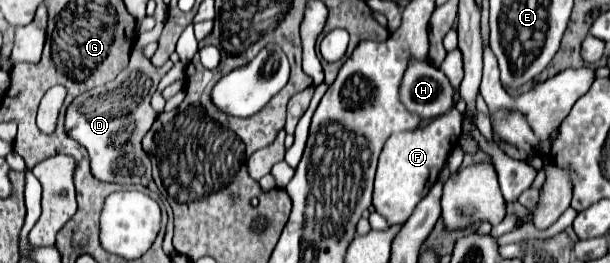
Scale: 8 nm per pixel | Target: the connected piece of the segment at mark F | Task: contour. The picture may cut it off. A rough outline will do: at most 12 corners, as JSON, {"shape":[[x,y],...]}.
{"shape":[[462,53],[440,69],[454,106],[411,132],[379,156],[373,206],[403,224],[431,190],[459,140]]}

